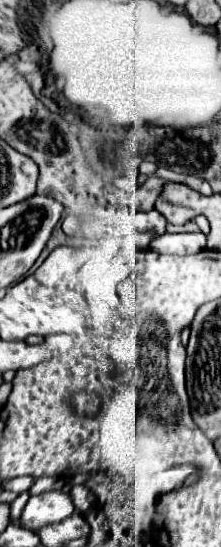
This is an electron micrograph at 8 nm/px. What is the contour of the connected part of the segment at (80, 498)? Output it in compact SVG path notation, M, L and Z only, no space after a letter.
M74 485L70 497L74 499L74 503L76 503L74 507L78 509L78 513L88 511L94 505L94 501L96 501L96 497L92 495L92 491L88 491L84 485Z

